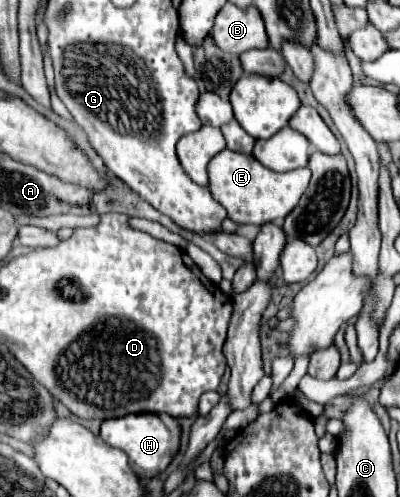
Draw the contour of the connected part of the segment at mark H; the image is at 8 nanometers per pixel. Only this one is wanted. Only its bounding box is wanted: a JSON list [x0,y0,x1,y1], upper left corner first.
[100,415,180,477]

